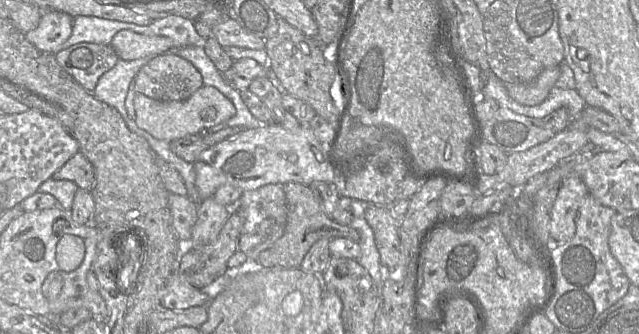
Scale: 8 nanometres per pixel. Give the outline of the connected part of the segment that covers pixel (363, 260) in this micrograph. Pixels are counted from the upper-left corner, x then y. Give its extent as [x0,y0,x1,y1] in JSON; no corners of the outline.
[349,199,382,285]

